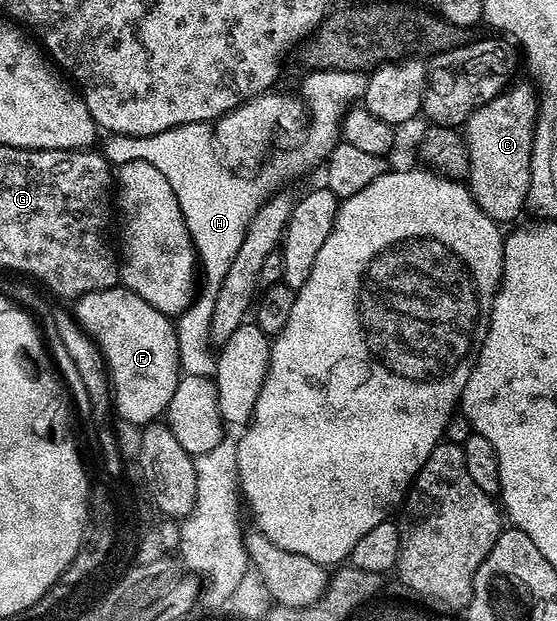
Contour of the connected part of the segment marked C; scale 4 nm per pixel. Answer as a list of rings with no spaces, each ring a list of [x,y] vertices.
[[[516,83],[473,111],[464,124],[470,158],[469,189],[484,213],[499,225],[513,224],[513,219],[527,210],[530,166],[536,159],[534,135],[538,131],[538,92],[531,84],[529,87],[526,83]]]

